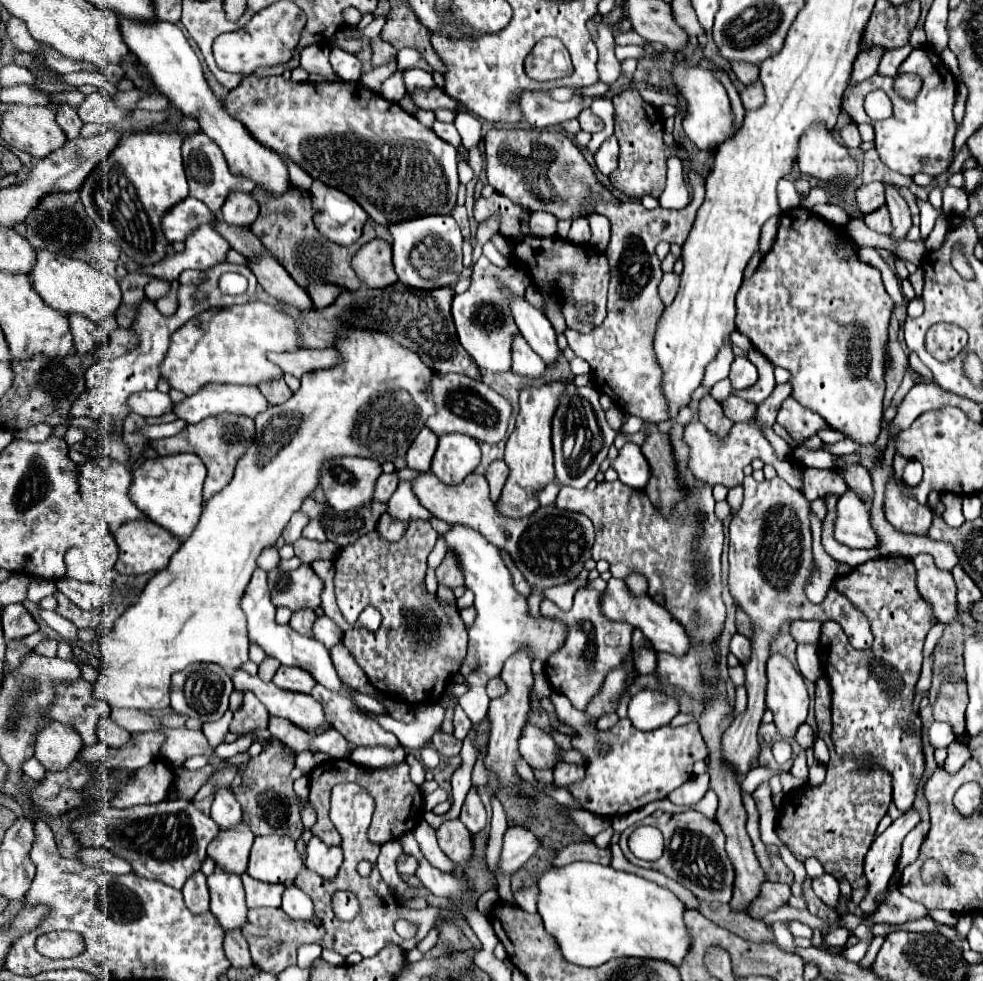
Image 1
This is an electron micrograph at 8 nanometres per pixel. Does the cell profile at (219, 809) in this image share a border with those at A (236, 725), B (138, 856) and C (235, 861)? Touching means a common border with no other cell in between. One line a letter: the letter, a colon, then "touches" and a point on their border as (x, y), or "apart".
A: apart
B: touches (214, 821)
C: touches (232, 826)

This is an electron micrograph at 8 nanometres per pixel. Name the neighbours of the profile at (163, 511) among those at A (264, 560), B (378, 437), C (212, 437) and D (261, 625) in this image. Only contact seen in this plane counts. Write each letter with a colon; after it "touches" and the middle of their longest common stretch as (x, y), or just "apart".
A: apart
B: touches (196, 523)
C: touches (202, 462)
D: apart

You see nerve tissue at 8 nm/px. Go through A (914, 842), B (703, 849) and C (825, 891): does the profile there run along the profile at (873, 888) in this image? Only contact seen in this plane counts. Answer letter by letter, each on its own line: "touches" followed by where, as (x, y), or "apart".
A: touches (901, 847)
B: apart
C: apart

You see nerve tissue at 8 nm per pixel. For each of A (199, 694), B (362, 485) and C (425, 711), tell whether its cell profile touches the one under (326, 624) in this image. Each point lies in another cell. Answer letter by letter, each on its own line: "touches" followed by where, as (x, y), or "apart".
A: apart
B: apart
C: apart

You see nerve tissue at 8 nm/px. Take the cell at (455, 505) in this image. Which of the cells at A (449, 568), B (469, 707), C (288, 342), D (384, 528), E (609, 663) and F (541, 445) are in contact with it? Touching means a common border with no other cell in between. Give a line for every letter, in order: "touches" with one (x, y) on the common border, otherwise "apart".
A: apart
B: touches (478, 532)
C: apart
D: apart
E: touches (539, 607)
F: touches (524, 517)

